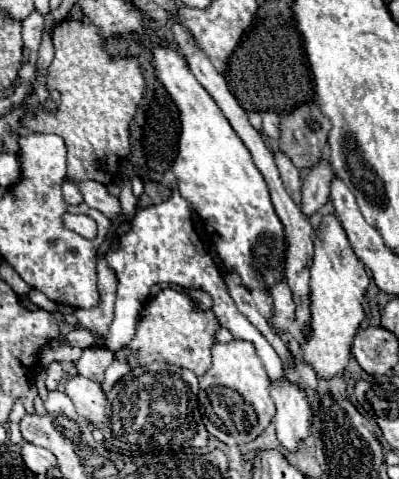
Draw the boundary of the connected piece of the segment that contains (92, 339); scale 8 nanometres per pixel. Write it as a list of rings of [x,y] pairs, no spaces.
[[[71,330],[65,334],[65,340],[73,346],[79,346],[79,348],[88,348],[90,345],[97,344],[97,334],[90,332],[89,330]]]

